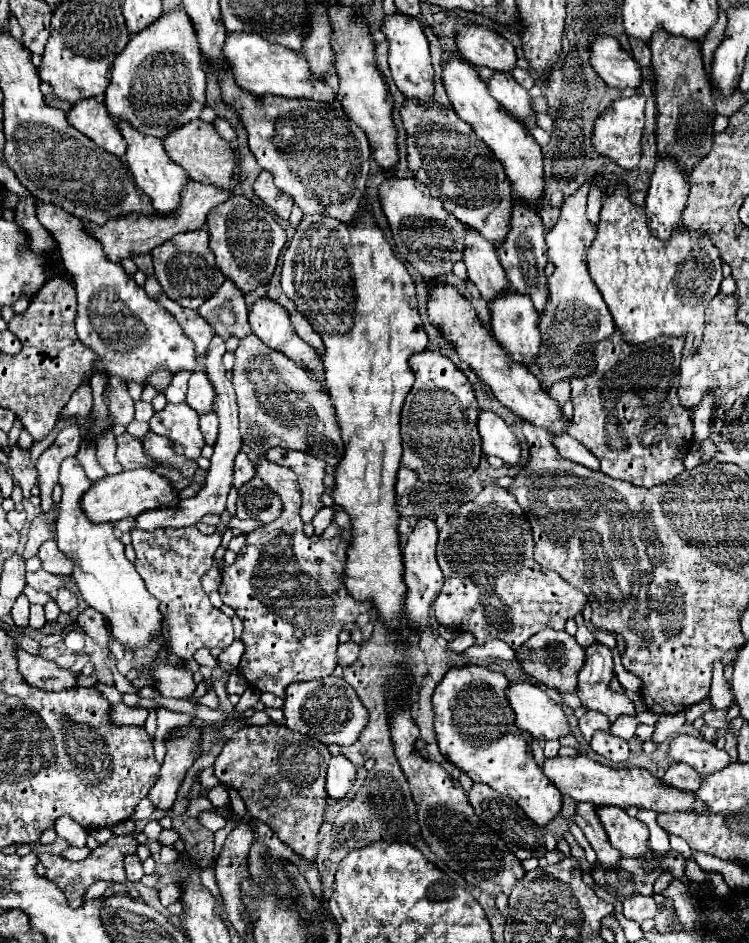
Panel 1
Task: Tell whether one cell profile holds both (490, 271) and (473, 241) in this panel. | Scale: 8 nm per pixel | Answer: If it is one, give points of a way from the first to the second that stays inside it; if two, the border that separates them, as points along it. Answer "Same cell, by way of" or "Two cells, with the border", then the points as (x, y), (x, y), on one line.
Same cell, by way of (484, 254)

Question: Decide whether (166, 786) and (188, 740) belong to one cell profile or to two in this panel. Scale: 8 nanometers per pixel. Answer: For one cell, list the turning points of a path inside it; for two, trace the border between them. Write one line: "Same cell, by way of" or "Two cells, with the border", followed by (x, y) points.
Same cell, by way of (178, 763)

